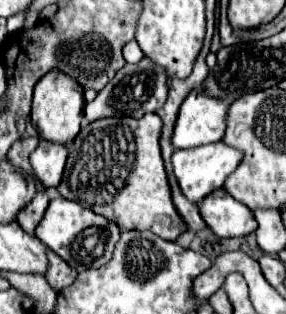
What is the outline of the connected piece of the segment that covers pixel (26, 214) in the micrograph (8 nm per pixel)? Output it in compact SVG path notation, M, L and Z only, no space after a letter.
M37 192L35 200L31 200L31 204L23 212L19 212L17 222L29 236L35 236L35 228L41 222L47 204L49 204L49 196L45 192Z

